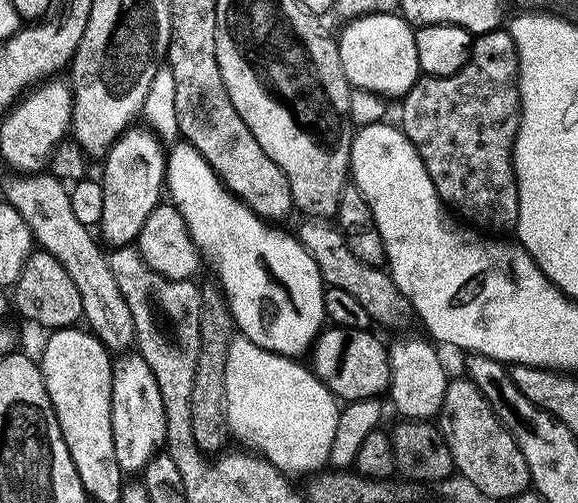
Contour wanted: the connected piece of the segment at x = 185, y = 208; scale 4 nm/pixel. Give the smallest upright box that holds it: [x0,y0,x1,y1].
[166,142,326,357]

